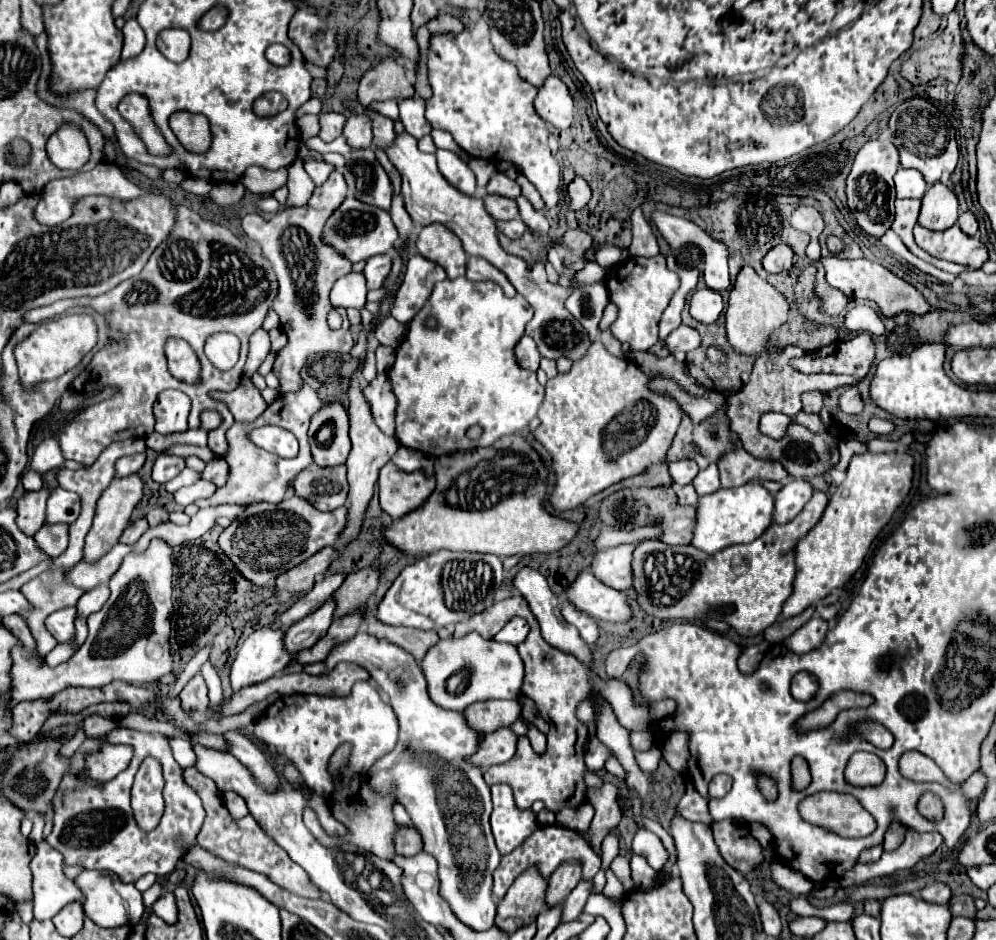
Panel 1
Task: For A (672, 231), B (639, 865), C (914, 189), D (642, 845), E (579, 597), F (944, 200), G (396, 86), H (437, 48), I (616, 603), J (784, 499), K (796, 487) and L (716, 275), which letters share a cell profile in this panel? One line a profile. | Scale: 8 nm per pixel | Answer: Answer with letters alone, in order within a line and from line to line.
A L
B
C
D
E I
F
G
H
J K

